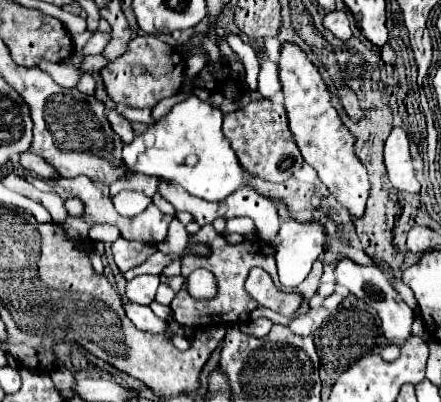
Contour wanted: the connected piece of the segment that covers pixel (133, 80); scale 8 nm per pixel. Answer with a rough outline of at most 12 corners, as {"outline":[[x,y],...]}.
{"outline":[[137,36],[99,74],[113,102],[153,108],[183,88],[185,58]]}

